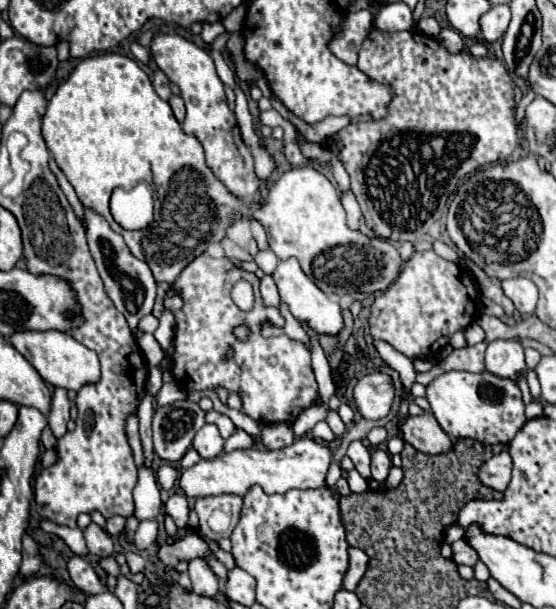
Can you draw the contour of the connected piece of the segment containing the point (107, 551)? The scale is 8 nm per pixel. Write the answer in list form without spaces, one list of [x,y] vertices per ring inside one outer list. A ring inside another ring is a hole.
[[[91,523],[83,533],[85,533],[87,547],[89,547],[91,555],[97,555],[97,557],[111,557],[113,555],[113,541],[99,525]]]

